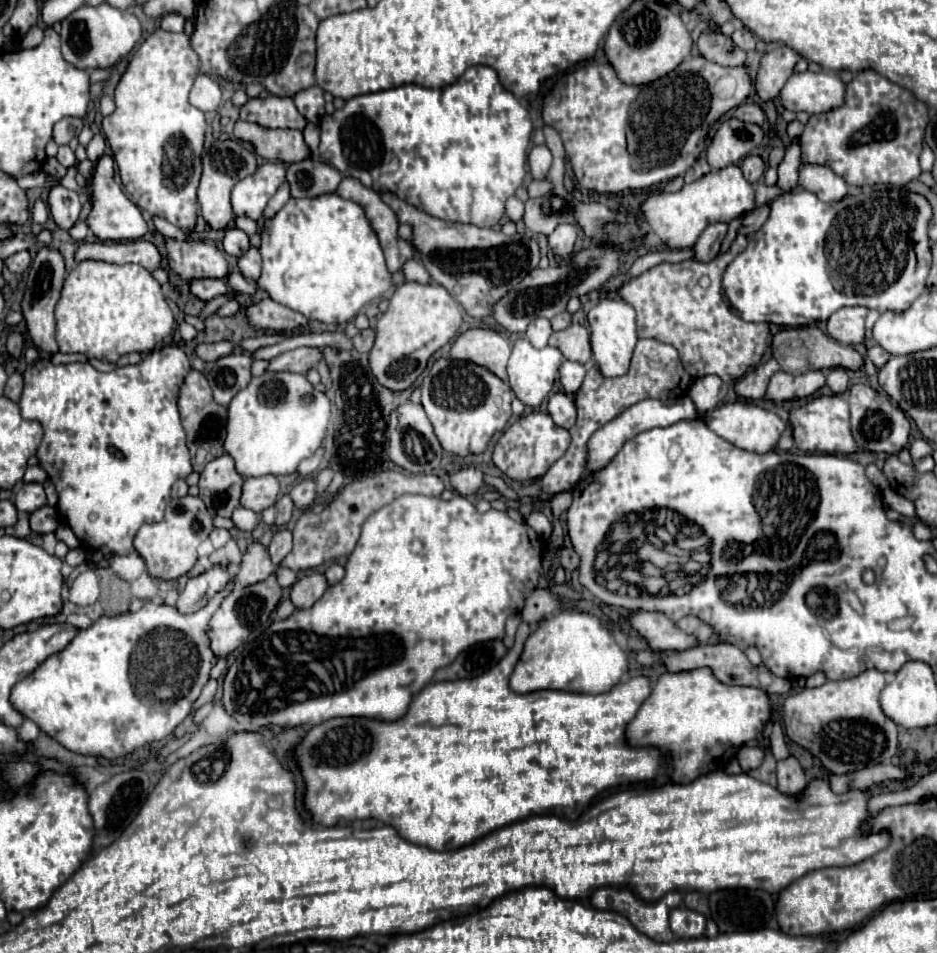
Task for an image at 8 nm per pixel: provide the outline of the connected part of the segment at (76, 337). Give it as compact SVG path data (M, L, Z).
M81 261L65 279L55 309L57 345L61 353L83 353L117 363L125 353L153 351L173 331L173 313L161 285L141 265L111 265L105 261Z

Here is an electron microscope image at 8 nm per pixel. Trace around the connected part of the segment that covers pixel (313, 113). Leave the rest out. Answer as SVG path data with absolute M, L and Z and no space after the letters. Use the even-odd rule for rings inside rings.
M313 85L309 89L303 89L301 93L297 93L293 97L293 101L295 101L299 113L307 121L311 121L311 123L317 123L325 115L325 109L323 109L323 105L325 105L325 101L323 101L323 89L317 87L317 85Z

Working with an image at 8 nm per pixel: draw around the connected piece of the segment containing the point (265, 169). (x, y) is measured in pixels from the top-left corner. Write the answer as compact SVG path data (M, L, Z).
M265 163L251 177L241 179L231 191L231 205L235 215L245 215L253 221L263 217L269 197L285 181L285 169L279 163Z

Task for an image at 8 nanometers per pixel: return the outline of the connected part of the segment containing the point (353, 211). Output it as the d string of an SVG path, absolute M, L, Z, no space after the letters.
M335 193L313 199L291 197L275 217L263 221L259 251L263 257L263 273L257 279L257 285L265 289L273 301L305 315L309 321L345 325L365 305L391 289L391 273L385 265L377 235L371 229L361 205L341 199Z

